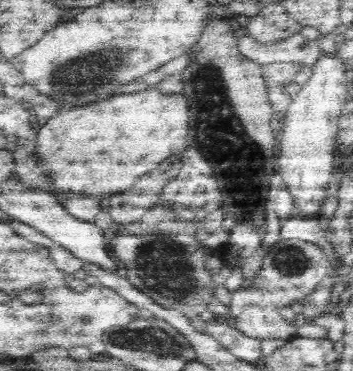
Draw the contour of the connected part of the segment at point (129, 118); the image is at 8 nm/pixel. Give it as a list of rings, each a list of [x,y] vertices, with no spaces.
[[[149,87],[145,91],[129,93],[129,95],[115,95],[107,101],[99,101],[87,107],[71,109],[47,125],[43,125],[37,132],[37,155],[41,157],[43,165],[51,171],[55,189],[61,197],[109,197],[121,191],[127,191],[153,167],[169,159],[169,155],[181,153],[187,145],[187,129],[189,129],[189,103],[187,99],[177,95],[159,95],[157,89]]]

